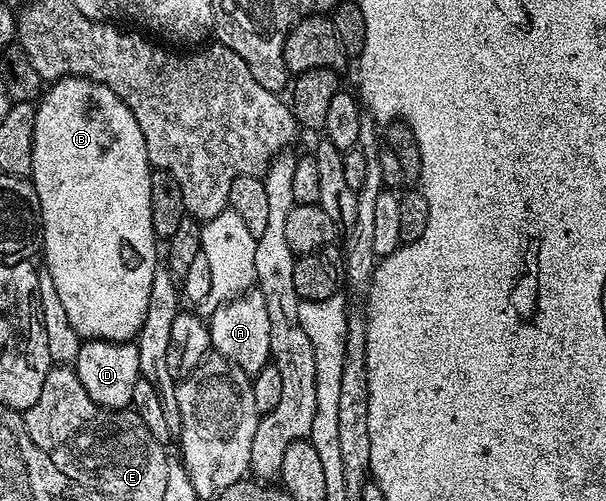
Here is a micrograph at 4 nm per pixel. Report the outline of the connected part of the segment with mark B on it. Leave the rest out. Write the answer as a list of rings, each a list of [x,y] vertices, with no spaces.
[[[64,76],[47,85],[46,91],[36,104],[30,173],[30,179],[40,203],[42,252],[44,248],[42,264],[48,270],[50,278],[54,280],[54,287],[58,290],[63,309],[66,310],[66,318],[70,318],[70,324],[84,340],[132,342],[140,335],[140,327],[146,318],[146,302],[150,302],[150,282],[154,282],[154,274],[158,267],[158,261],[156,261],[158,238],[150,222],[150,174],[153,170],[146,154],[146,138],[142,138],[142,130],[138,127],[134,114],[130,114],[130,106],[126,106],[126,102],[122,102],[122,98],[114,94],[114,90],[81,76]]]

